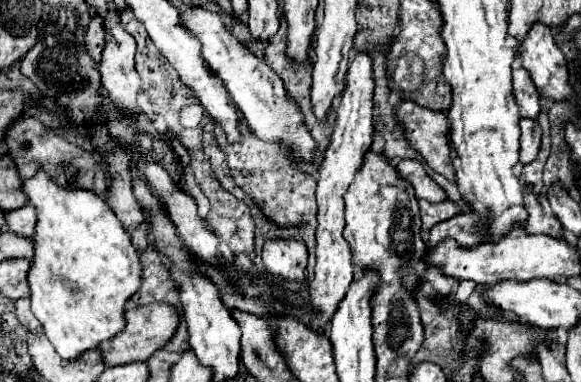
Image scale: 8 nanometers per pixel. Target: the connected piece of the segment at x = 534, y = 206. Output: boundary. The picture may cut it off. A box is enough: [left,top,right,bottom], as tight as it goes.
[522,185,562,239]

